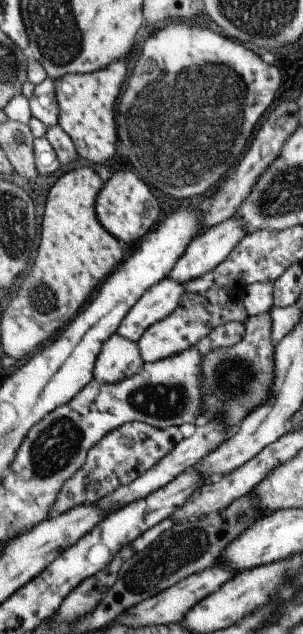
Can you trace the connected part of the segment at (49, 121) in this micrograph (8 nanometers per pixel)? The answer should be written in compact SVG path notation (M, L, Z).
M45 78L35 85L32 97L28 98L29 112L46 127L57 124L59 107L54 93L53 81Z

